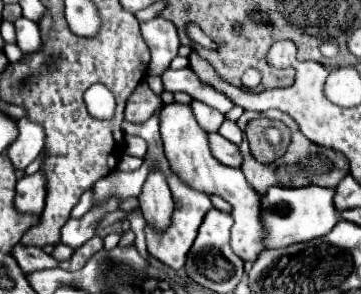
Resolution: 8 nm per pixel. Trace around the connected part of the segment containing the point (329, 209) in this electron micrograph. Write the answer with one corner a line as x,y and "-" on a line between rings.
317,185
299,187
299,189
269,187
269,191
263,195
263,209
261,209
263,227
267,231
265,243
269,245
269,249
287,247
293,243
303,243
303,241
311,241
327,235
339,221
333,195
335,195
335,189
317,187

